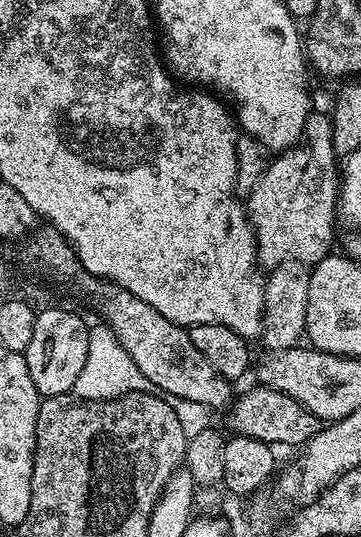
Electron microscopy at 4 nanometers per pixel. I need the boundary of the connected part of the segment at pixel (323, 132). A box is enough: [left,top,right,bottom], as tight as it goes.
[245,111,337,269]

